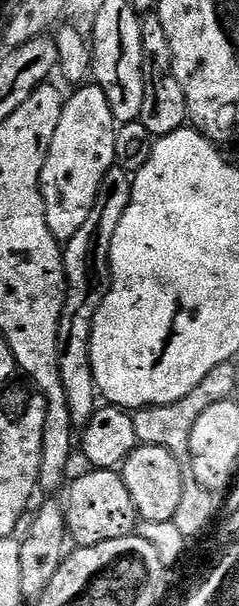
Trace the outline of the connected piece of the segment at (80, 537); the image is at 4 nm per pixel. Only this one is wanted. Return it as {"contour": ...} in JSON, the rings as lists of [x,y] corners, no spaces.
{"contour":[[[90,469],[88,473],[79,475],[74,482],[72,479],[64,491],[65,528],[68,537],[72,541],[74,538],[78,547],[130,537],[134,533],[133,525],[138,525],[139,519],[131,494],[127,492],[120,473],[117,470],[95,469]]]}

